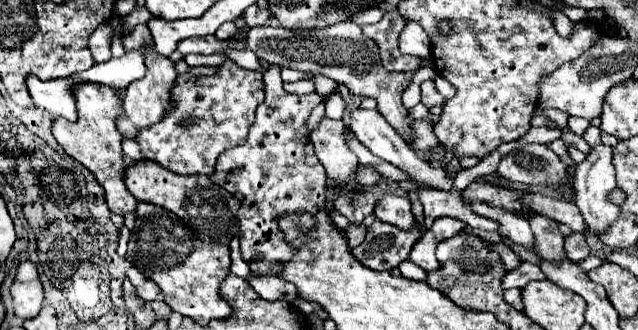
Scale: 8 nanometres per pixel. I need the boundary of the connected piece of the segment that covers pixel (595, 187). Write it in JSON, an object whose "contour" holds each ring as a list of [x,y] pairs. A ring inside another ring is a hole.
{"contour":[[[594,146],[592,152],[588,154],[588,158],[576,166],[576,184],[574,184],[574,192],[576,192],[576,206],[580,208],[584,220],[586,220],[586,230],[590,236],[598,238],[600,234],[604,234],[608,230],[608,226],[618,218],[618,206],[614,206],[612,202],[608,202],[608,192],[612,192],[616,188],[616,178],[614,178],[614,166],[612,166],[612,148],[610,146]]]}

